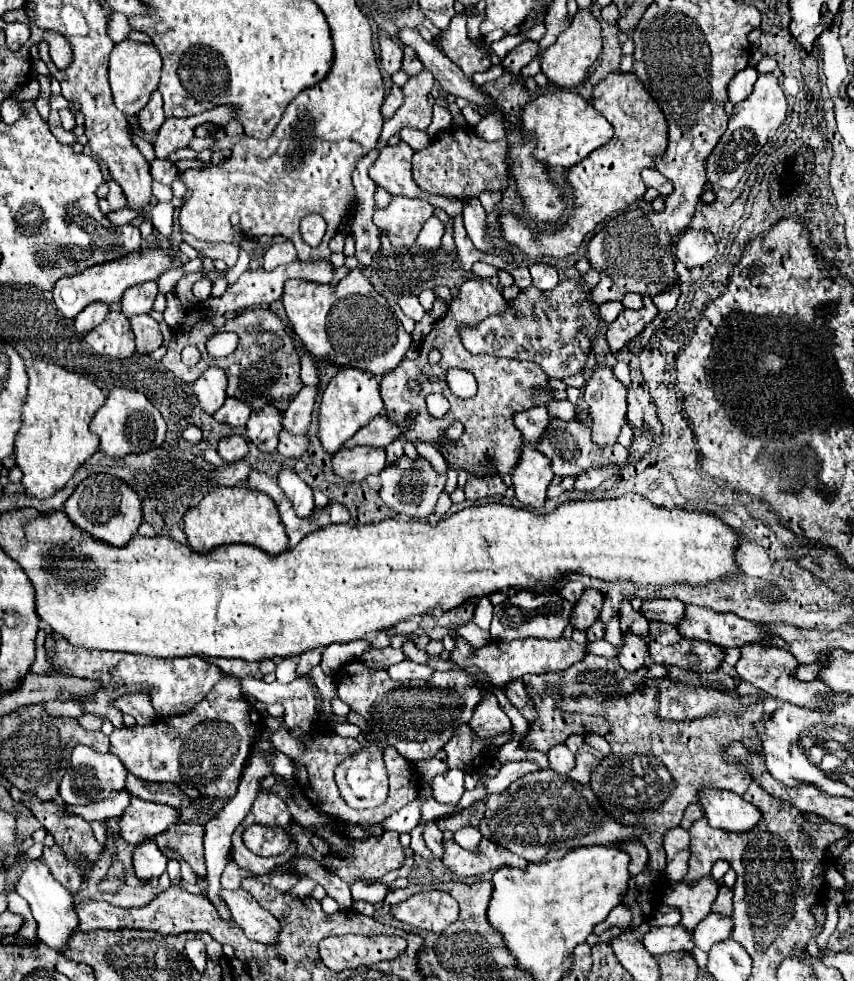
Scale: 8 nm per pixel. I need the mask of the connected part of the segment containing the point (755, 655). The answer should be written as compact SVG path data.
M745 644L741 646L741 658L735 664L735 672L741 680L753 684L755 688L763 690L765 694L795 704L795 706L805 706L805 708L819 708L823 702L817 700L819 694L831 692L829 688L825 688L825 684L821 684L819 680L813 682L799 682L795 678L791 678L791 672L797 668L797 660L793 658L793 654L785 648L777 648L777 646L763 646L763 644Z

